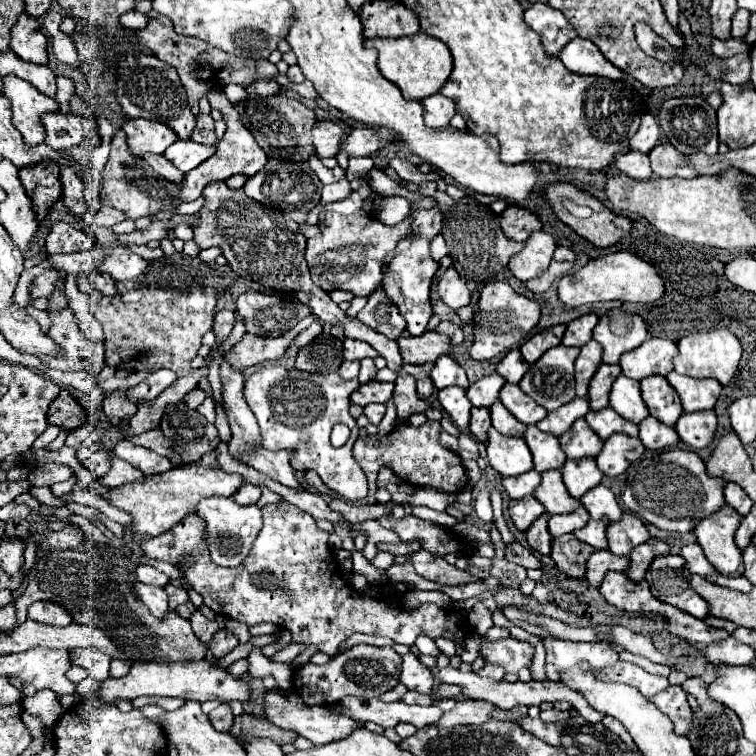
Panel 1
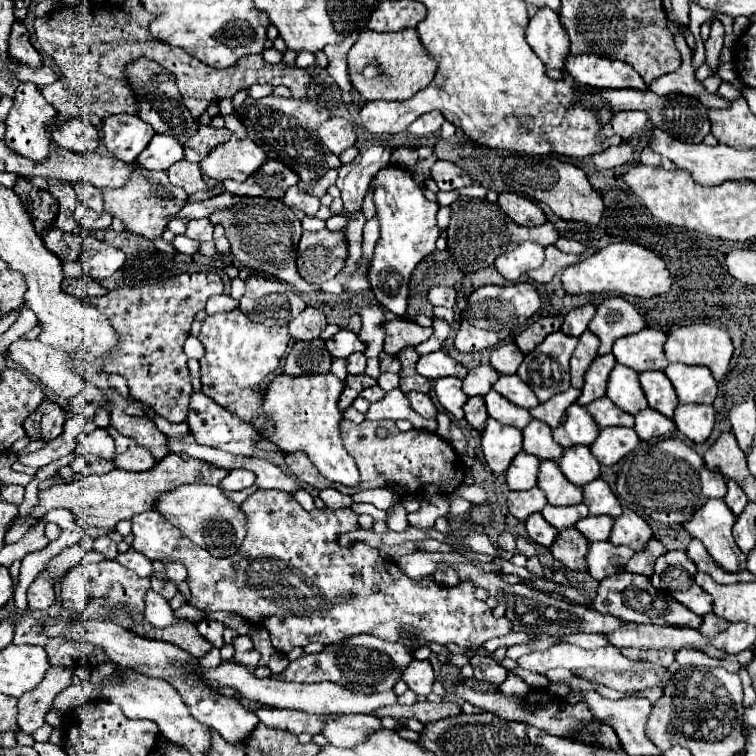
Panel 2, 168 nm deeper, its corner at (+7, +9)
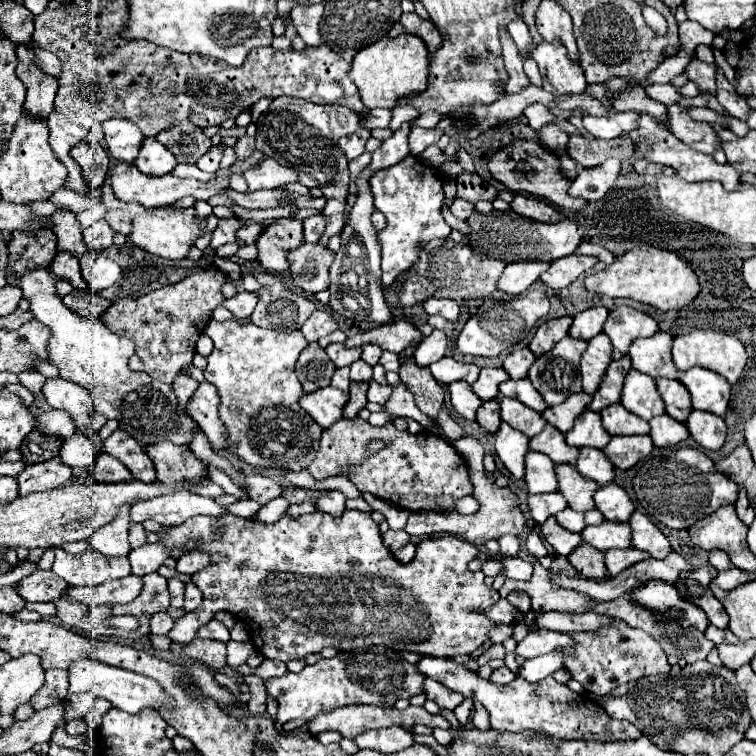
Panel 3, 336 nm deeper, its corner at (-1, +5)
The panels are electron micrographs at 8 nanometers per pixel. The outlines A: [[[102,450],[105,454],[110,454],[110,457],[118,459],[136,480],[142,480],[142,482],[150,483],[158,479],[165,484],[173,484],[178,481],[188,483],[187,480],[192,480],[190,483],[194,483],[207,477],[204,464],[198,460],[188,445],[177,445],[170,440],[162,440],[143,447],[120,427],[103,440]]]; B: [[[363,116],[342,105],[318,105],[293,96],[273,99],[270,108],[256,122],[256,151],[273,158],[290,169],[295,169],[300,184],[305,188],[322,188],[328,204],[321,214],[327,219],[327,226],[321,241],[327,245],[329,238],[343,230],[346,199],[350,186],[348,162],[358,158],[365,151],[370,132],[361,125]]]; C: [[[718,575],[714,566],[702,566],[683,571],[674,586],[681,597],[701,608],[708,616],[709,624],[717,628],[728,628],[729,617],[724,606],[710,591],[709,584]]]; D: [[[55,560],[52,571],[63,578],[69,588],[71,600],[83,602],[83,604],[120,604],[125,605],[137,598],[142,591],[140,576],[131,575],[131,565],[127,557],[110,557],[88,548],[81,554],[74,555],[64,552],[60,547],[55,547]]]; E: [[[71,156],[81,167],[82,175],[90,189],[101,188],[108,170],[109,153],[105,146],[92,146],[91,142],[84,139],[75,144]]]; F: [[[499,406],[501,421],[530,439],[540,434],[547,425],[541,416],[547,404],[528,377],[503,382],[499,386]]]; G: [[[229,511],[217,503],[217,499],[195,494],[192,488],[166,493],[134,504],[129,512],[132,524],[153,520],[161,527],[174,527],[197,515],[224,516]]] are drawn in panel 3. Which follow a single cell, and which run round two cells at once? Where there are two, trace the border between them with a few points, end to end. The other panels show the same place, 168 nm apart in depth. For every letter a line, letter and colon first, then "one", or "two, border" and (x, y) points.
A: two, border (144, 447), (143, 450), (153, 463), (157, 478)
B: two, border (361, 126), (358, 126), (350, 133), (344, 134), (337, 141), (340, 150), (349, 160)
C: one
D: two, border (130, 575), (109, 579), (92, 586), (69, 586)
E: one
F: two, border (499, 395), (503, 394), (507, 397), (518, 399), (540, 413)
G: one

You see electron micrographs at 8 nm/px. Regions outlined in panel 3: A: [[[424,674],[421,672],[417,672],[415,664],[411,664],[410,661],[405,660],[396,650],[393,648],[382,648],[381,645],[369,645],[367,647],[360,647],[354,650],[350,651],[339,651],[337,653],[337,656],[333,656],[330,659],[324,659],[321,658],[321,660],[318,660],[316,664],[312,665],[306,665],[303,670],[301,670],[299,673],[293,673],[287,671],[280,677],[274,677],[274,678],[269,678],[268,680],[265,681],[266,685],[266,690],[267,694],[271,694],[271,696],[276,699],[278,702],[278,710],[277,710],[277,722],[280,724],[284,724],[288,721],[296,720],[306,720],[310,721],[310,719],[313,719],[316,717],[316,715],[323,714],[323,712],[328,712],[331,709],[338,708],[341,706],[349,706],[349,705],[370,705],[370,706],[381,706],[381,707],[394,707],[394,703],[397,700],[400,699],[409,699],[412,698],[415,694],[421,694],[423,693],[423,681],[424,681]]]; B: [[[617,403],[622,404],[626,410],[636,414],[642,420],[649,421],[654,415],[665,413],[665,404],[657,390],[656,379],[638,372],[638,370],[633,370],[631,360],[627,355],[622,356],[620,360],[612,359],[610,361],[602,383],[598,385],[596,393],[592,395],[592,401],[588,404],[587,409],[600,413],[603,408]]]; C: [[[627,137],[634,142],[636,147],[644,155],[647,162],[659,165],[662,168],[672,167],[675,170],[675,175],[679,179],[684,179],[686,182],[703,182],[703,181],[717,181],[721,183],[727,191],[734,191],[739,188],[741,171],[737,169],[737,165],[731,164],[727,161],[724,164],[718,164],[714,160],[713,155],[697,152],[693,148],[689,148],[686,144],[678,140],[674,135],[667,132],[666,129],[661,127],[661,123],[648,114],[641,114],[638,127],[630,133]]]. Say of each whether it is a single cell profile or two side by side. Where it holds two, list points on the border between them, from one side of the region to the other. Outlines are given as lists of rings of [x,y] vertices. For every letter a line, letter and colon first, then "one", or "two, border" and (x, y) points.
A: one
B: two, border (631, 368), (623, 379), (619, 402)
C: one

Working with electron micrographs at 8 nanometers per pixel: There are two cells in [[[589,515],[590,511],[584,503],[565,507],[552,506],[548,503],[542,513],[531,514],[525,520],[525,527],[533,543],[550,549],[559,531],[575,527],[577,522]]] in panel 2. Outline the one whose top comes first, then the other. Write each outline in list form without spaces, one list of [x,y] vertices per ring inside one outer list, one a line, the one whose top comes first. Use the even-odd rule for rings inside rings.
[[[548,503],[542,510],[542,517],[546,519],[548,524],[557,528],[558,531],[575,527],[577,522],[583,518],[587,518],[589,515],[590,511],[584,503],[565,507],[552,506]]]
[[[542,513],[531,514],[527,520],[525,520],[525,527],[529,535],[529,539],[533,543],[540,544],[546,548],[552,546],[552,543],[556,541],[558,536],[558,529],[548,524],[546,519],[542,517]]]

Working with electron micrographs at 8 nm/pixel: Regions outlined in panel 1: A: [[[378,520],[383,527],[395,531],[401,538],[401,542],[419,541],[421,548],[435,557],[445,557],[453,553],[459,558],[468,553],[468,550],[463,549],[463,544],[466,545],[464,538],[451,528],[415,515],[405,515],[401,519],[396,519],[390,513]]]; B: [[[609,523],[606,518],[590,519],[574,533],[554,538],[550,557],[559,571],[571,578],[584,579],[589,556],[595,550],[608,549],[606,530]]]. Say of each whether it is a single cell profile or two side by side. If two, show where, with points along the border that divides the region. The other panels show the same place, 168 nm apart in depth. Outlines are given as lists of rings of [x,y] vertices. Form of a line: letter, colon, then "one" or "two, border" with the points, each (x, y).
A: one
B: two, border (572, 534), (584, 542), (595, 549)

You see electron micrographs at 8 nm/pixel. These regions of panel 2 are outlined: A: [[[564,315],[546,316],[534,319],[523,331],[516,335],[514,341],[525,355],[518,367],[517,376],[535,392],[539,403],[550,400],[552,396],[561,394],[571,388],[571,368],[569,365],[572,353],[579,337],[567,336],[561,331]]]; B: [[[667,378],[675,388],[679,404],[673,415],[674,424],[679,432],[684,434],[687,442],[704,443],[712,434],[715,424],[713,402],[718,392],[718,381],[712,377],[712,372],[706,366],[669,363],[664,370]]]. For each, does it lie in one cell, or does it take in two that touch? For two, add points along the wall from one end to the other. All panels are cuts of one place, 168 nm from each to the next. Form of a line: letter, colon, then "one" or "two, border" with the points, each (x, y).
A: two, border (560, 331), (550, 332), (525, 355)
B: two, border (679, 403), (696, 403), (712, 405)

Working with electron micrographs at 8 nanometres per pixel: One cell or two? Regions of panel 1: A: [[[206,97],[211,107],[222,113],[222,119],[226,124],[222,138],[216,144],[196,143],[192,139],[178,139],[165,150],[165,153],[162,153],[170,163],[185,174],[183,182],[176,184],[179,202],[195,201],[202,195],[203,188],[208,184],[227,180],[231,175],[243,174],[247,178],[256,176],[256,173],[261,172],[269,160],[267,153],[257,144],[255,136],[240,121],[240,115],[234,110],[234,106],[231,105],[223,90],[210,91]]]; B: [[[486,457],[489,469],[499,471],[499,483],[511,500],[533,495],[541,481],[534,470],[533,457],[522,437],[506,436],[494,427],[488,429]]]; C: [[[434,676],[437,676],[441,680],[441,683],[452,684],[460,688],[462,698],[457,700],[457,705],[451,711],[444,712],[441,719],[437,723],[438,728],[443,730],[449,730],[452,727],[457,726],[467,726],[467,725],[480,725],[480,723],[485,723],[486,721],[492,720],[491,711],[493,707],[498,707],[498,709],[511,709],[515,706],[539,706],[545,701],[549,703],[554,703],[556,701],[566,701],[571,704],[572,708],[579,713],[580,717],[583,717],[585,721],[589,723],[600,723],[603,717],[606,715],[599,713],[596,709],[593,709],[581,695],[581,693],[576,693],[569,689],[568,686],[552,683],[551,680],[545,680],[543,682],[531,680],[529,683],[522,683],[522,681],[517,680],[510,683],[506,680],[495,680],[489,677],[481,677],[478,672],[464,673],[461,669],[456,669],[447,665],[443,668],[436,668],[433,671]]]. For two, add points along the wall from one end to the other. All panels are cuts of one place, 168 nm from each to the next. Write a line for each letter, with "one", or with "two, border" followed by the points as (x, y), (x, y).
A: two, border (216, 144), (216, 150), (210, 156), (185, 174)
B: two, border (533, 470), (516, 474), (500, 477)
C: two, border (463, 697), (484, 699), (494, 706)

